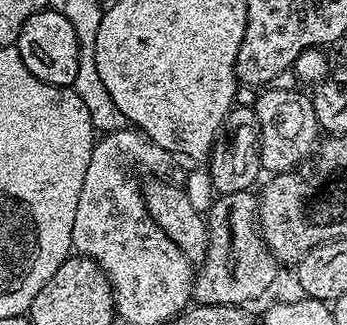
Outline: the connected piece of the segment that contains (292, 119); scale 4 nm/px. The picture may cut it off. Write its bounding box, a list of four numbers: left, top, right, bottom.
[254,88,321,175]

